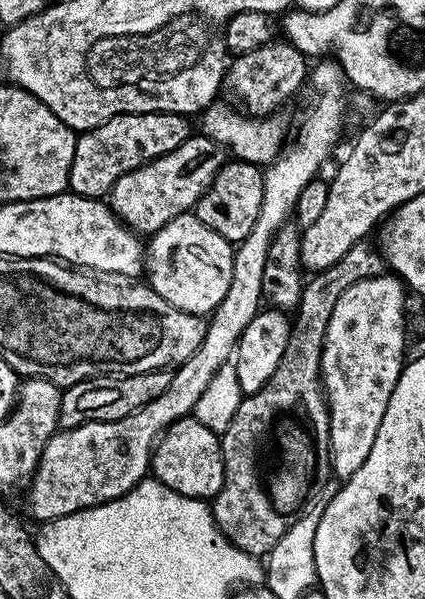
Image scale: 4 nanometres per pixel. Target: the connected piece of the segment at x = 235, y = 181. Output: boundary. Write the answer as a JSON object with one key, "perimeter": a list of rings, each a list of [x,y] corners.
{"perimeter":[[[228,161],[214,177],[210,189],[202,193],[196,203],[194,213],[202,225],[214,229],[229,243],[238,245],[246,237],[250,237],[250,229],[254,229],[254,221],[258,221],[258,213],[262,209],[262,193],[264,192],[264,171],[255,163]]]}

